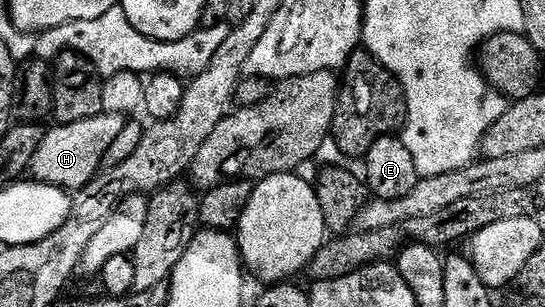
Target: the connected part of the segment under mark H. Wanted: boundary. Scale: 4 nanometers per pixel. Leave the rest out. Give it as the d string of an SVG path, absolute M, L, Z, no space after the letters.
M106 111L95 117L87 117L87 121L50 126L43 137L43 145L39 145L33 158L32 178L64 187L73 193L80 191L97 178L102 170L103 153L107 153L107 148L115 142L115 136L123 130L126 121L126 116Z

